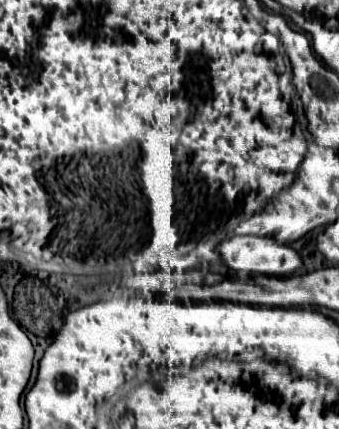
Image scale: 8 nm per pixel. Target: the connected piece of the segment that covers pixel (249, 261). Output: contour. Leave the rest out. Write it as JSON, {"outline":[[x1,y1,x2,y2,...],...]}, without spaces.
{"outline":[[236,235,224,239,216,247,222,263,234,271,262,273,262,275,292,275,300,265,300,255,274,239]]}

